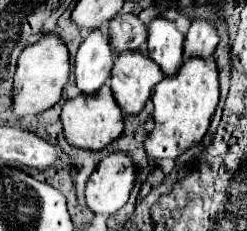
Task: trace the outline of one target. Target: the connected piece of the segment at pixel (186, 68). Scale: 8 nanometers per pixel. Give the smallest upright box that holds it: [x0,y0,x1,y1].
[145,59,219,161]

